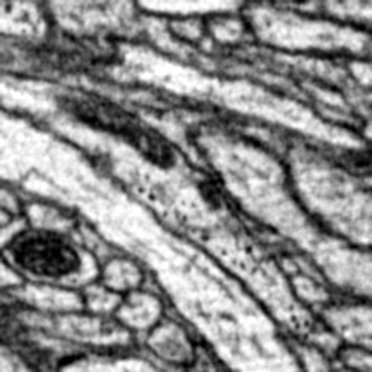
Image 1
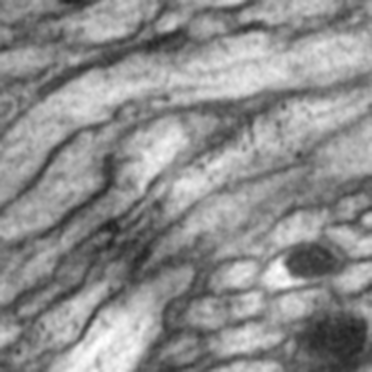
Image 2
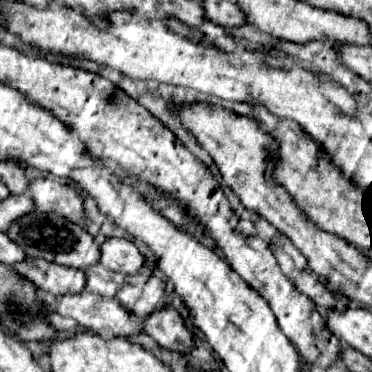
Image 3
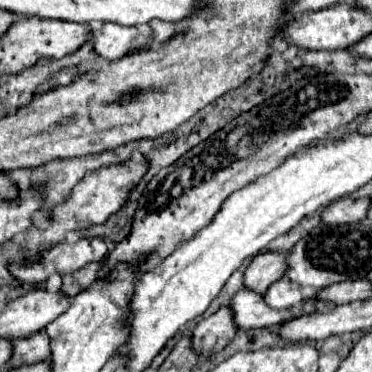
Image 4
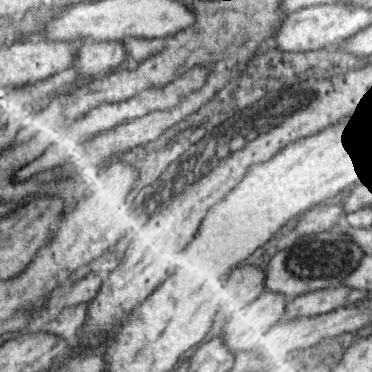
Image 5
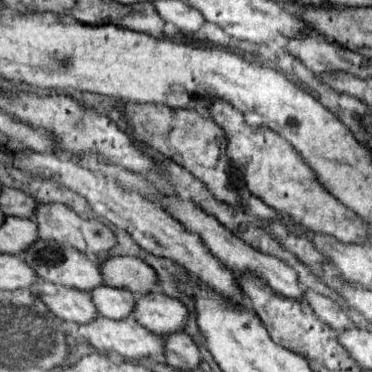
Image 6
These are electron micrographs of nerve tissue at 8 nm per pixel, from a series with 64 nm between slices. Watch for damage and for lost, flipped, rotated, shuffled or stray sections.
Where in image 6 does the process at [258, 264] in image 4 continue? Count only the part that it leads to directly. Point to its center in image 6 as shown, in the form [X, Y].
[131, 274]

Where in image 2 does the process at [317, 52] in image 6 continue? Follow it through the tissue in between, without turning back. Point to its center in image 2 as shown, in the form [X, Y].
[21, 62]

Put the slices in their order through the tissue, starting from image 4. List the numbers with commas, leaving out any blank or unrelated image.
4, 5, 1, 3, 2, 6

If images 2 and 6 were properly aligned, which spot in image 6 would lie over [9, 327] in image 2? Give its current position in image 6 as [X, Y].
[342, 331]

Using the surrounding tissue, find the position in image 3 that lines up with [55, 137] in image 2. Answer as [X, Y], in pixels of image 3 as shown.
[319, 131]

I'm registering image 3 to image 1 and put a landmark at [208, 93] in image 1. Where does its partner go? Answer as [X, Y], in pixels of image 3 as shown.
[214, 80]

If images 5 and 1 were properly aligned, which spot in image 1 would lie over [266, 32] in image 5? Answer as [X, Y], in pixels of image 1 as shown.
[74, 23]

